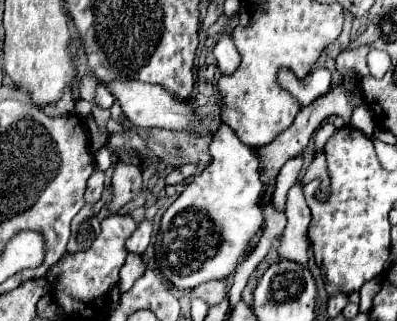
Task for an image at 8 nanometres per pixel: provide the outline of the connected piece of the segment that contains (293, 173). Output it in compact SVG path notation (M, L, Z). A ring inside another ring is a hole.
M295 157L293 161L287 161L279 175L277 175L277 183L275 183L275 193L273 193L273 199L275 199L275 207L279 207L279 211L283 211L283 203L285 203L285 195L291 187L291 183L295 183L295 179L299 179L299 173L301 173L301 165L303 165L303 157Z

